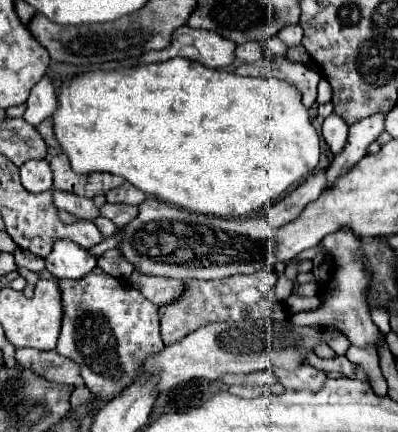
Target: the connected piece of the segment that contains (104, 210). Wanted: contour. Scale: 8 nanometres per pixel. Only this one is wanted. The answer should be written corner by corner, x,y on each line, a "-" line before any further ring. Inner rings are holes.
105,203
105,205
99,209
101,217
111,219
117,227
123,227
123,225
127,225
129,221
133,221
133,219
137,217
137,211
139,211
139,207
135,207
135,205
125,205
125,203

